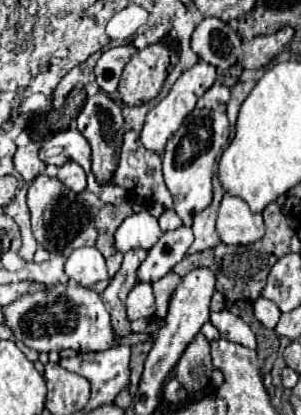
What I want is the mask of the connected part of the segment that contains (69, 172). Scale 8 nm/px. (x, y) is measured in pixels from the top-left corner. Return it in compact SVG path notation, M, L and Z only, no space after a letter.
M68 162L68 164L60 166L60 168L58 168L58 180L60 180L66 188L70 188L70 190L74 190L74 192L82 192L82 190L86 188L86 172L84 172L84 168L78 166L76 162Z

